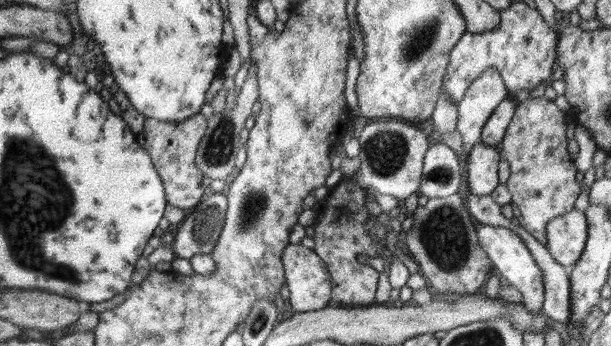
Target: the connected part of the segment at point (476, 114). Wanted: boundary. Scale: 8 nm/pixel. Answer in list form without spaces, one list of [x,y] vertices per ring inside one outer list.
[[[490,68],[482,72],[482,75],[470,84],[463,99],[456,106],[458,108],[457,129],[462,135],[463,140],[463,154],[459,157],[460,187],[458,187],[458,194],[463,201],[467,201],[467,195],[470,194],[466,156],[476,143],[481,142],[482,128],[484,128],[486,120],[488,120],[492,112],[500,105],[500,102],[507,98],[509,98],[509,93],[504,81],[502,81],[502,77],[500,77],[500,72],[497,69]]]

